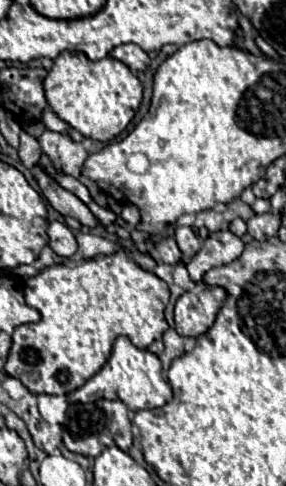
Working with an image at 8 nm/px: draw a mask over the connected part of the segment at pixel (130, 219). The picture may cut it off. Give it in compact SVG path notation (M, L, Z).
M126 203L122 205L121 217L129 225L136 226L141 220L139 209L133 204Z

